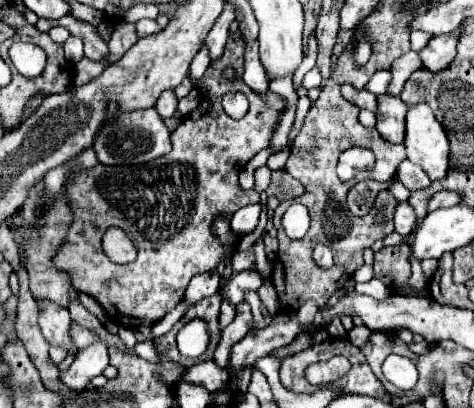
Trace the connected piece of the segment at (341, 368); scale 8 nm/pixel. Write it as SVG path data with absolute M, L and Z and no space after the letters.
M334 356L326 362L316 362L306 368L306 380L310 384L332 384L350 370L350 362L344 356Z

